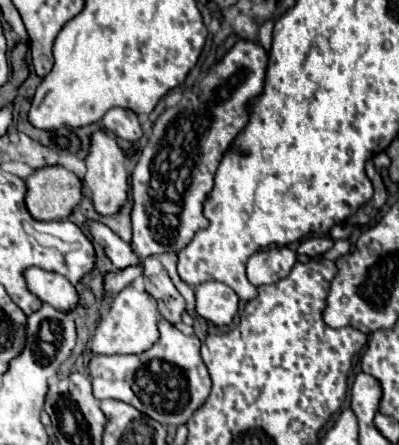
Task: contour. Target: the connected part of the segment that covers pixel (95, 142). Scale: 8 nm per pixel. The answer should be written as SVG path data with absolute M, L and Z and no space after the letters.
M102 130L92 134L90 154L86 156L86 168L88 170L84 176L84 186L90 190L94 210L100 216L116 216L128 202L128 172L124 166L124 154L110 134Z

